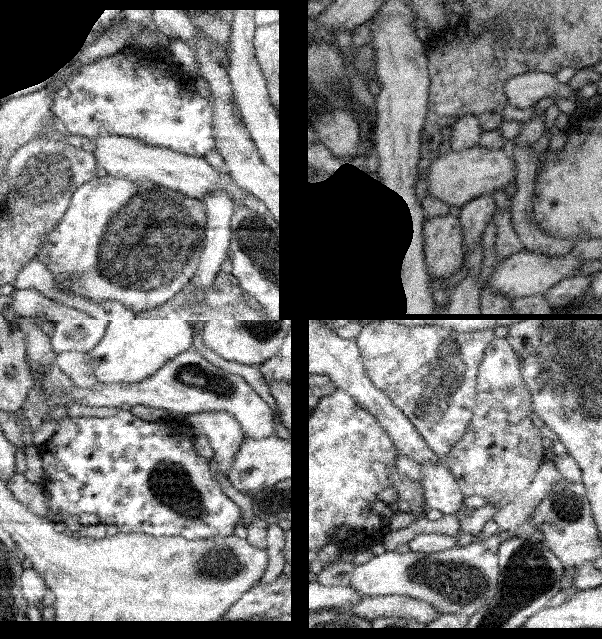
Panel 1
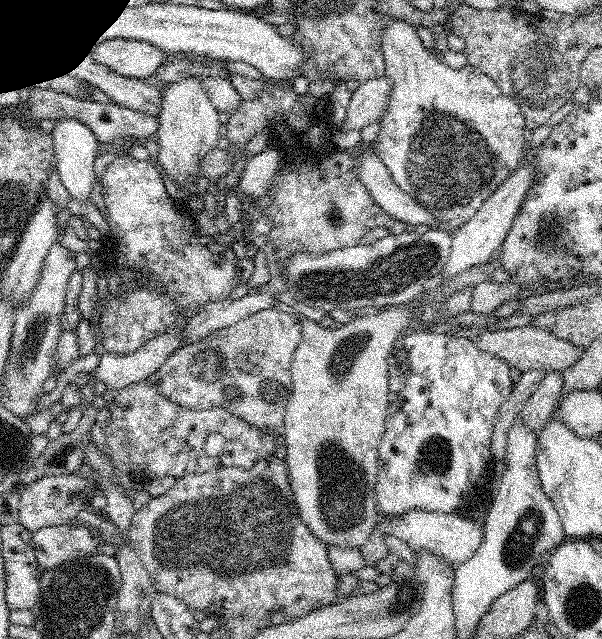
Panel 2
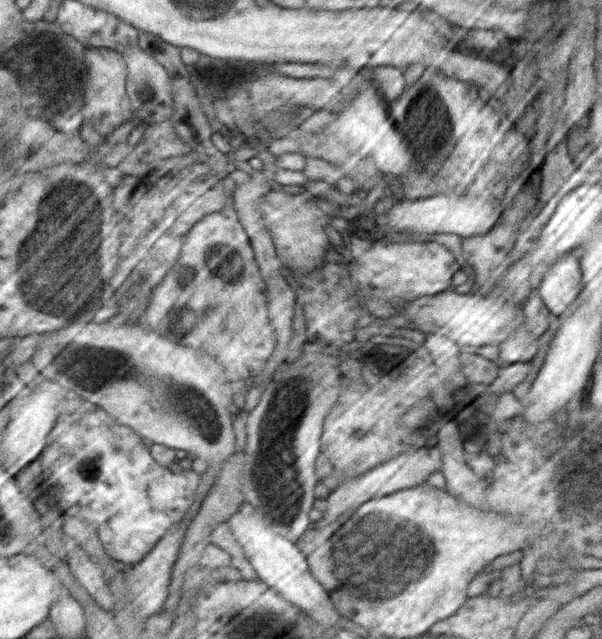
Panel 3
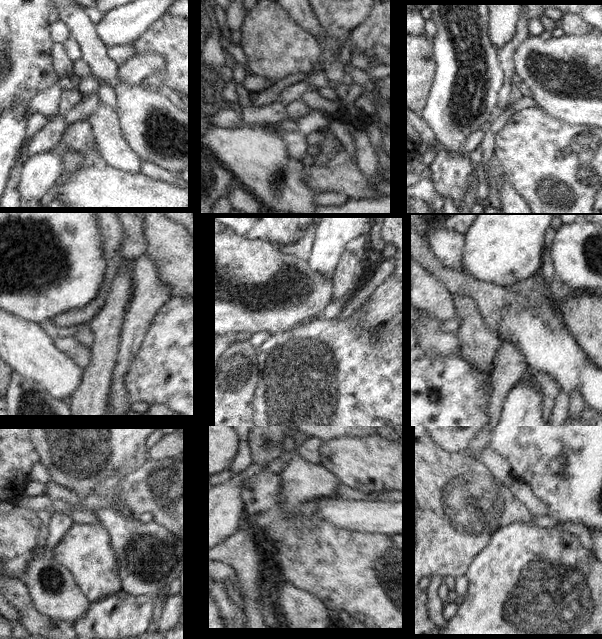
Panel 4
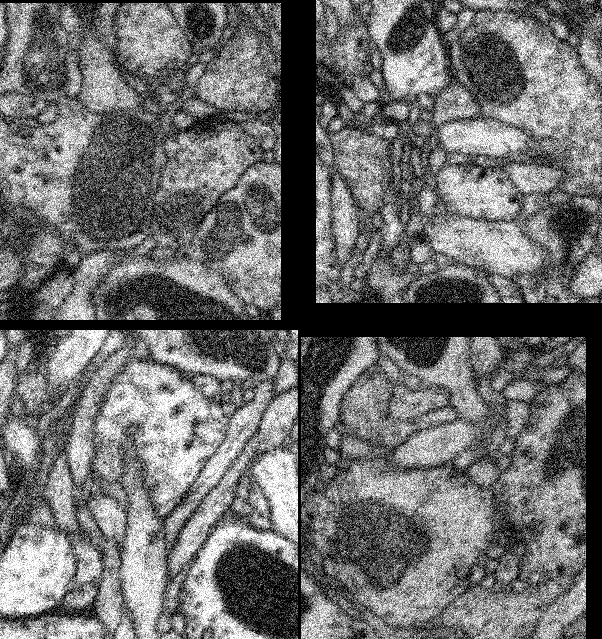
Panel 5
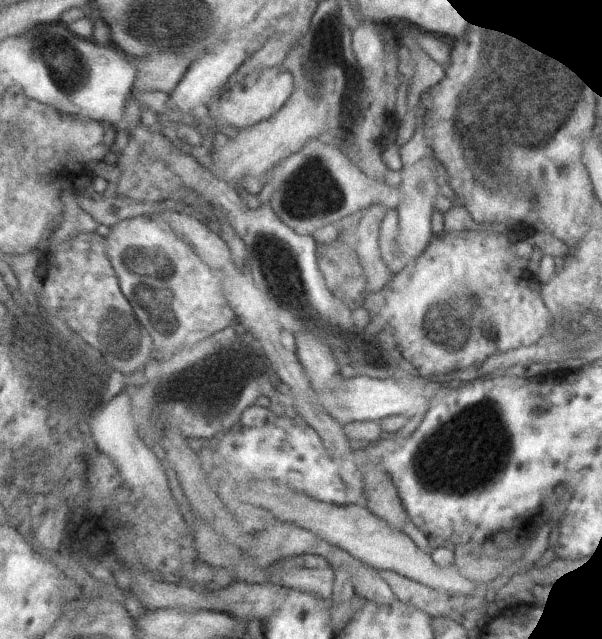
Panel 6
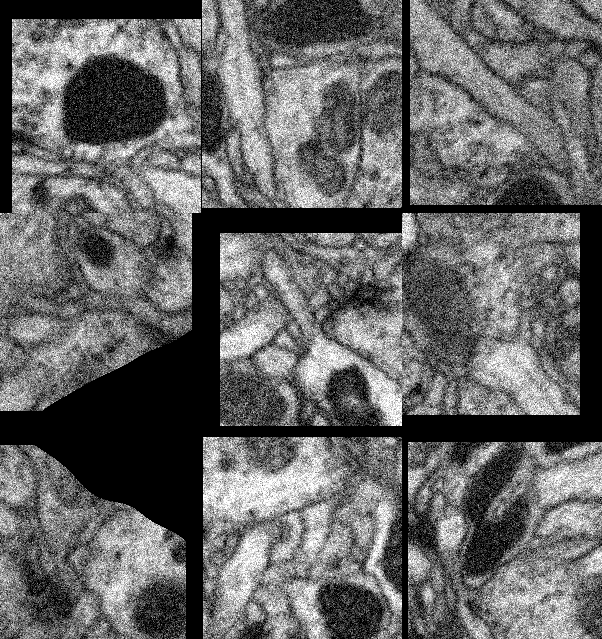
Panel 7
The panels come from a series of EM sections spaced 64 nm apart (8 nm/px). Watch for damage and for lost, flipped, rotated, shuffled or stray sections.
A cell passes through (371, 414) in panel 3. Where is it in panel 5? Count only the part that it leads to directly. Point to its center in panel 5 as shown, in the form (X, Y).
(364, 410)

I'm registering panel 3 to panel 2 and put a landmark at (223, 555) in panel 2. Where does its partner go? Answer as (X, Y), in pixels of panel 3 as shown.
(40, 252)

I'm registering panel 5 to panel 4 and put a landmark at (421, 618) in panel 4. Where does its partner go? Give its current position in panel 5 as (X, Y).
(546, 545)

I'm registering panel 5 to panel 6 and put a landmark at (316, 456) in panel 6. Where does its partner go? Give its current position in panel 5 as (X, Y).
(197, 457)

